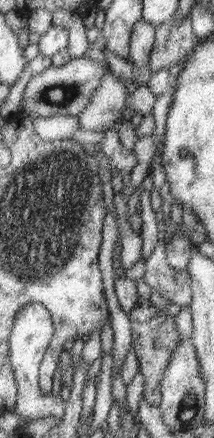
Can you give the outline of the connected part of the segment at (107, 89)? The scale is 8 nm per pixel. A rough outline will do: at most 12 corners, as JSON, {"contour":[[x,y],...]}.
{"contour":[[107,68],[79,126],[103,133],[123,118],[125,85]]}

